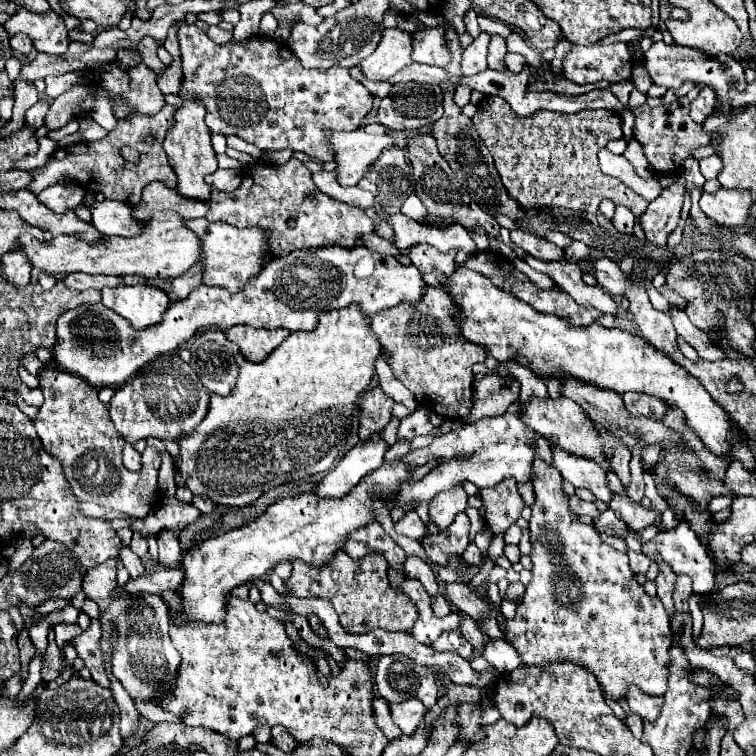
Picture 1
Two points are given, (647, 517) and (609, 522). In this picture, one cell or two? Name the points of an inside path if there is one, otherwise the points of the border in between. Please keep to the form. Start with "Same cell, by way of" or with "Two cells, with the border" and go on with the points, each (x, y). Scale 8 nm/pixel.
Two cells, with the border (609, 507), (622, 520), (624, 520), (624, 522), (626, 522), (629, 529)

